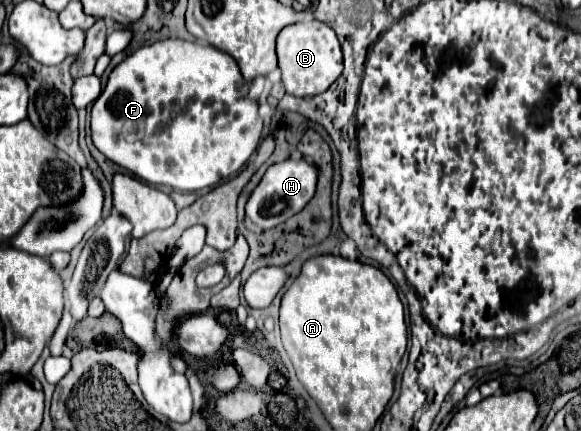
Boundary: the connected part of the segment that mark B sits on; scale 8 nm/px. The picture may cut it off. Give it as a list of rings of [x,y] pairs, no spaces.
[[[306,21],[288,25],[278,35],[278,67],[282,71],[282,83],[286,93],[294,97],[324,93],[342,73],[342,49],[332,27],[322,21]]]

